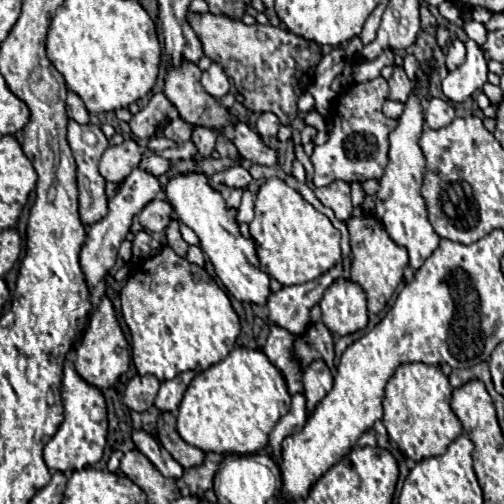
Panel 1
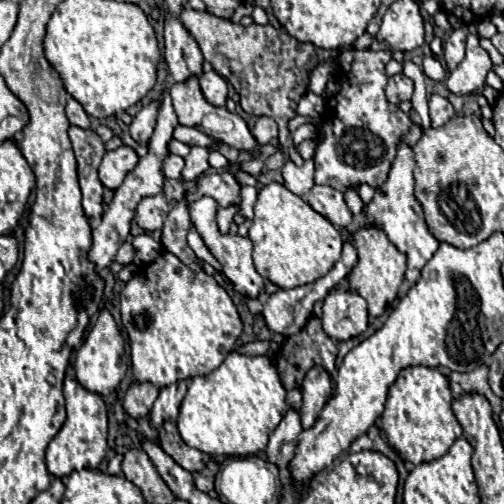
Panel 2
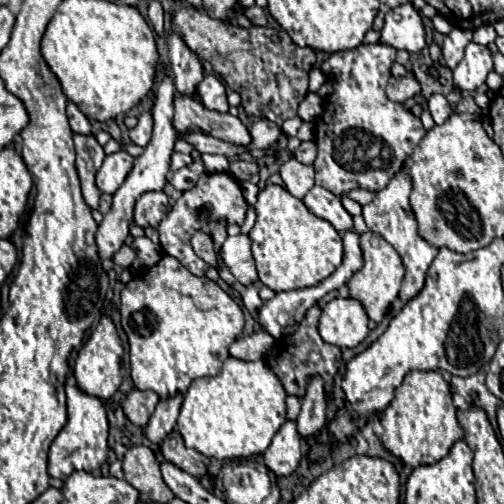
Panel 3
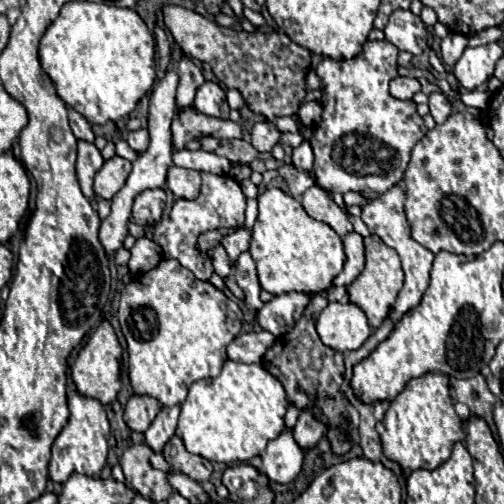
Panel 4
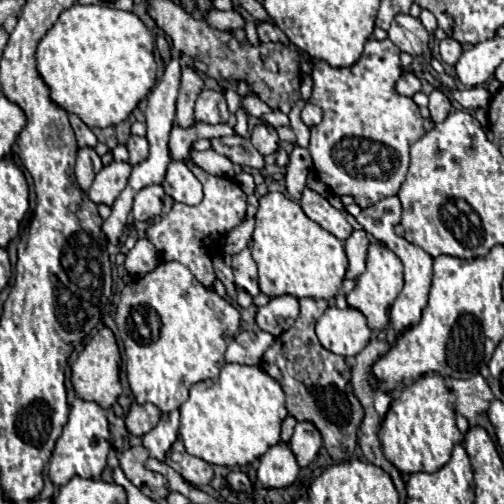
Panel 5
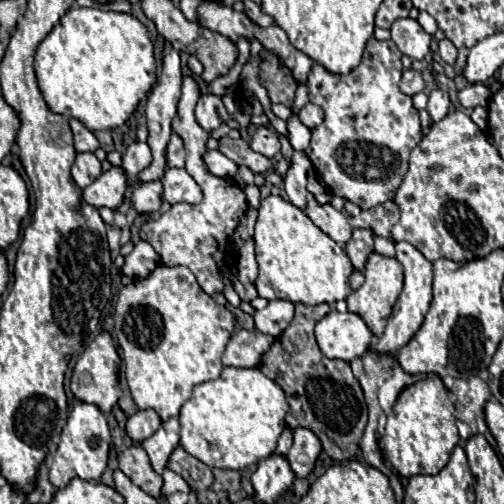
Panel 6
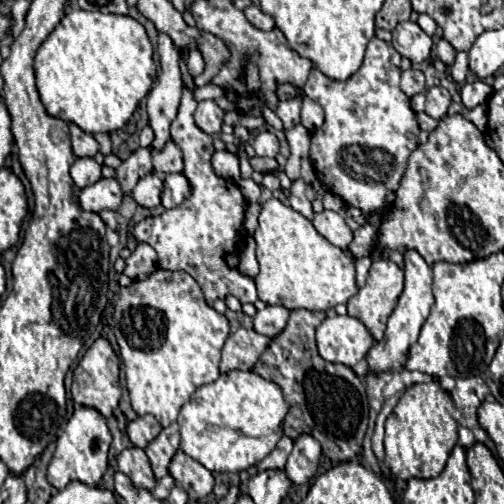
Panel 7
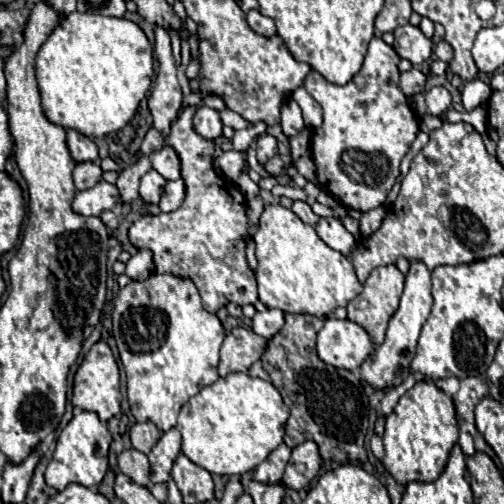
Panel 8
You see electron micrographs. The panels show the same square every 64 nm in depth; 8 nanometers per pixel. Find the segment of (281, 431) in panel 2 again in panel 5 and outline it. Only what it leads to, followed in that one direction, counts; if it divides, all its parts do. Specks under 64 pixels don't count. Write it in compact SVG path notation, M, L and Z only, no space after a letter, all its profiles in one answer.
M278 442L266 450L260 458L260 468L256 472L258 482L264 488L284 488L290 486L300 472L298 460L286 442Z

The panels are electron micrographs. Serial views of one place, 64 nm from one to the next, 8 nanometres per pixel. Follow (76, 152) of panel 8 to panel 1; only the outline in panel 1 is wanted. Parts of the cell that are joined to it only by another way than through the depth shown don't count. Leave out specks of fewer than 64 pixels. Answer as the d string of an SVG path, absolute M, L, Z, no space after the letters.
M68 90L68 100L66 100L66 112L68 112L68 118L76 120L78 124L88 124L90 118L88 118L88 110L84 106L84 102L80 100L80 96L72 90Z

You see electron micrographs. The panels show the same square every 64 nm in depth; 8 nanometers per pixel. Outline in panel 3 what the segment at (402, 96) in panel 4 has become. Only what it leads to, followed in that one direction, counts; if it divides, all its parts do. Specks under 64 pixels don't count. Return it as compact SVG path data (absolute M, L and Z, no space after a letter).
M400 76L400 78L390 78L388 82L388 98L392 102L406 102L408 98L416 96L420 92L420 84L416 78L410 76Z

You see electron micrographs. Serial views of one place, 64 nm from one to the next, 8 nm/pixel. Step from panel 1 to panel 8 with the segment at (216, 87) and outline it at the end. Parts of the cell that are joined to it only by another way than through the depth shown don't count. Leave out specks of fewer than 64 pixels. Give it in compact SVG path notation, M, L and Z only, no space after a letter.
M200 106L194 114L194 128L196 128L196 132L200 132L208 140L216 140L218 136L222 136L223 123L218 110L208 108L208 106Z

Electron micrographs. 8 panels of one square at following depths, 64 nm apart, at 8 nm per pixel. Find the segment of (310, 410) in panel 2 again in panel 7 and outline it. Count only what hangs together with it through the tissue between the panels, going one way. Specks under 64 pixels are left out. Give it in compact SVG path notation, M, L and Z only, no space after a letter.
M300 434L294 440L294 448L286 462L288 478L294 484L306 484L318 468L320 460L320 442L310 434Z

